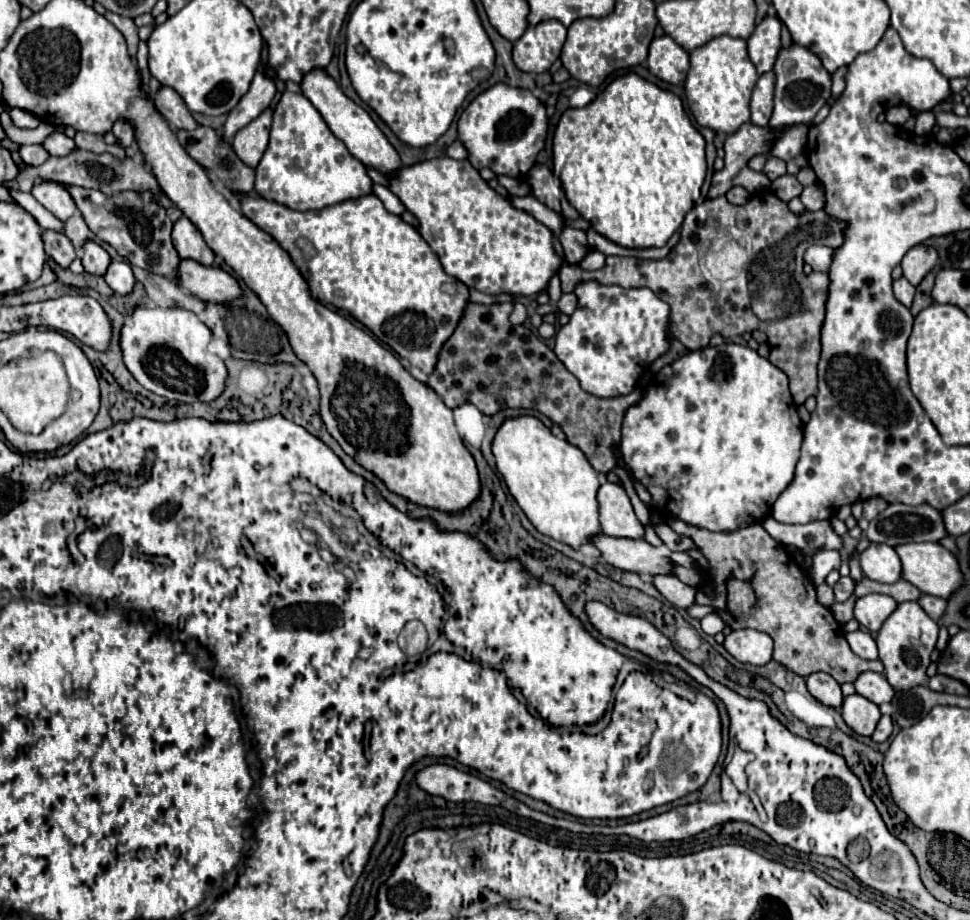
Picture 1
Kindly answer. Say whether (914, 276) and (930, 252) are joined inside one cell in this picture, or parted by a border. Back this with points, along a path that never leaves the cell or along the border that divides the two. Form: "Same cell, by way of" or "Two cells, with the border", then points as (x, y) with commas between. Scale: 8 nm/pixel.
Same cell, by way of (925, 266)

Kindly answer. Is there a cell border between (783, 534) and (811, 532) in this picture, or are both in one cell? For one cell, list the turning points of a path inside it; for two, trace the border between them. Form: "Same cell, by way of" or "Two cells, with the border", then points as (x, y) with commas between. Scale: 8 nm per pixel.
Same cell, by way of (788, 533)

